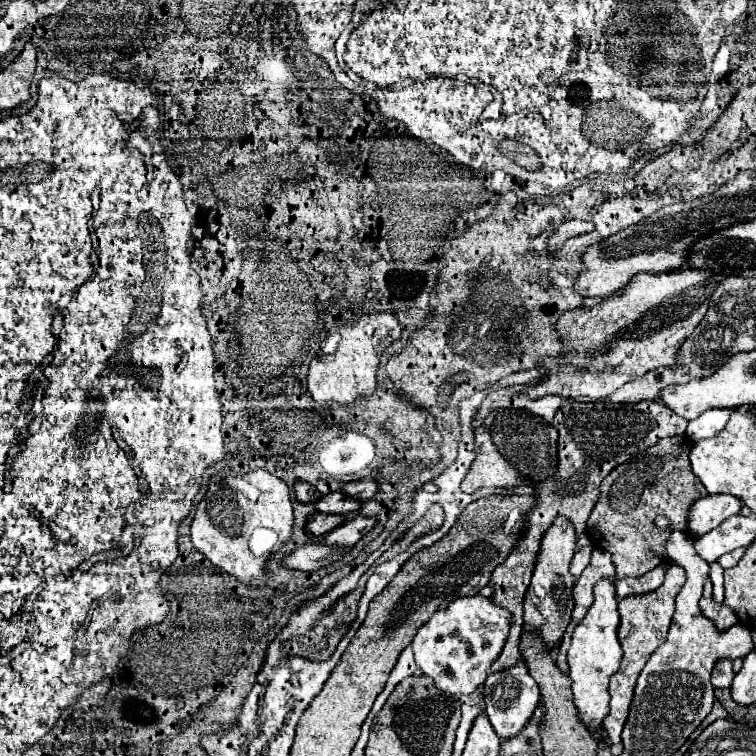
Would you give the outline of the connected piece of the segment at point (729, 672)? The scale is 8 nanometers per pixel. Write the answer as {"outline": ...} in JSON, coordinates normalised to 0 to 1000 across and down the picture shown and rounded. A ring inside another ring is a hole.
{"outline":[[[954,870],[951,876],[946,876],[946,884],[940,889],[940,902],[943,902],[943,910],[964,910],[967,902],[970,902],[970,881],[967,881],[967,873],[964,870]]]}

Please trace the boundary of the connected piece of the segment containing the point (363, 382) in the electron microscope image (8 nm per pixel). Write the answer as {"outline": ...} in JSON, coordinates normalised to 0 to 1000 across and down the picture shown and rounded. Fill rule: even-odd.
{"outline":[[[515,413],[499,418],[478,415],[472,426],[462,426],[459,431],[454,431],[454,450],[448,447],[448,442],[438,442],[427,460],[427,466],[438,471],[425,471],[414,476],[409,484],[406,511],[414,529],[422,532],[427,540],[435,540],[435,532],[446,532],[462,540],[470,529],[493,521],[499,513],[499,484],[504,479],[504,471],[528,447],[530,447],[530,431],[525,421]]]}

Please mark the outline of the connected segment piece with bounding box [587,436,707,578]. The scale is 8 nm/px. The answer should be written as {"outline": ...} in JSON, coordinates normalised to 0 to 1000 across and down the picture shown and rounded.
{"outline":[[[909,577],[874,579],[866,590],[845,601],[843,608],[819,614],[795,638],[795,659],[779,683],[776,706],[787,725],[811,735],[819,765],[851,762],[869,749],[888,746],[880,730],[880,717],[888,704],[869,701],[864,685],[880,680],[888,688],[888,698],[909,704],[914,667],[935,656],[935,648],[930,648],[930,640],[914,622],[911,598],[914,582]]]}

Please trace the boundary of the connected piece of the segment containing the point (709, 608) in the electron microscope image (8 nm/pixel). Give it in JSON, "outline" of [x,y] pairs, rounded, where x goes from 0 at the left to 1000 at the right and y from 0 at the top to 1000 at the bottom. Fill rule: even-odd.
{"outline":[[[933,767],[930,788],[925,794],[925,804],[927,804],[927,812],[946,825],[948,836],[959,836],[959,833],[964,833],[967,828],[972,828],[978,823],[975,812],[964,802],[948,799],[943,794],[943,788],[940,788],[940,767]]]}

